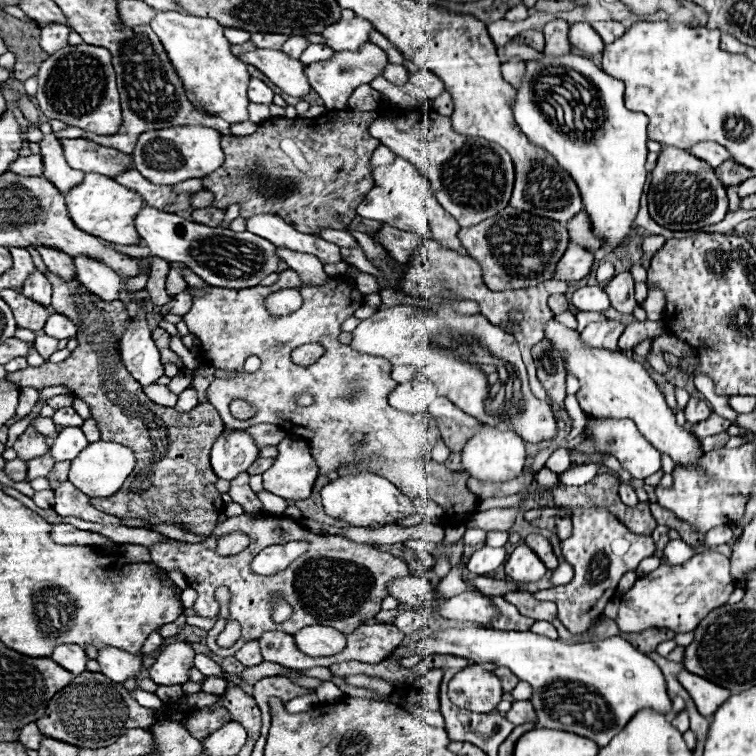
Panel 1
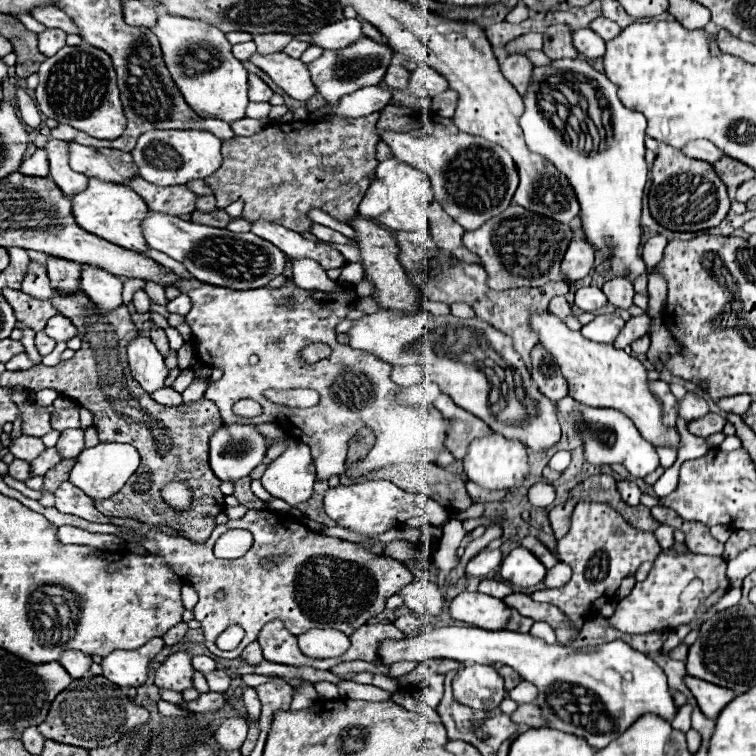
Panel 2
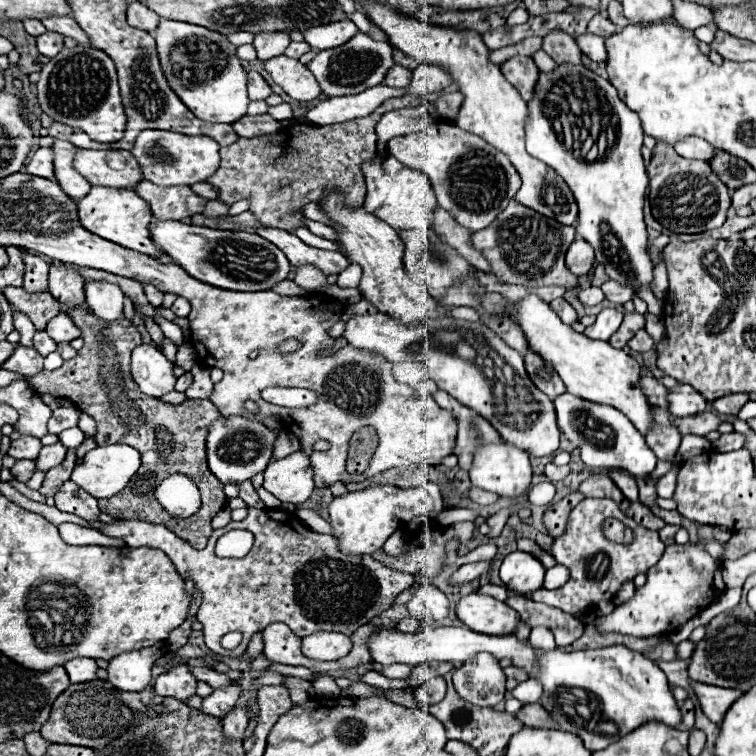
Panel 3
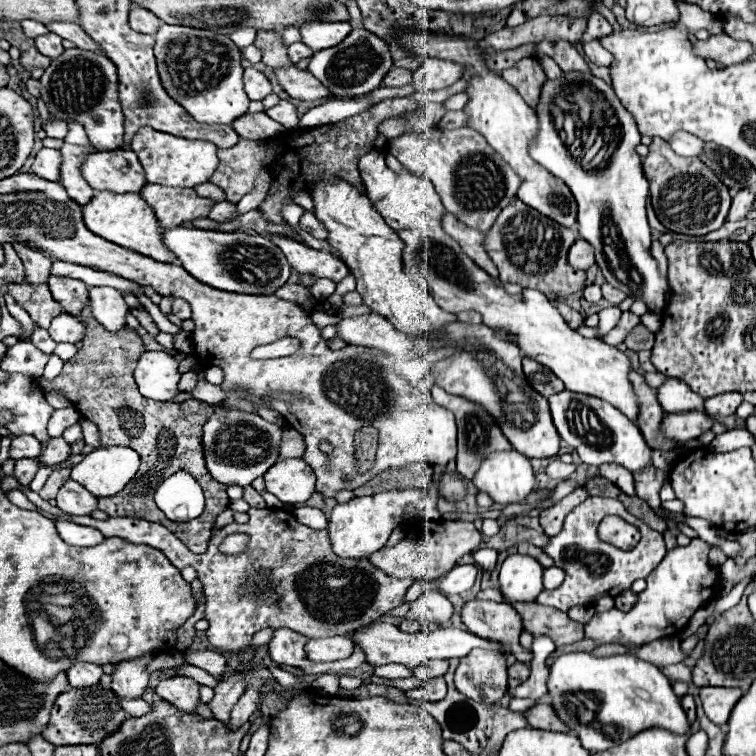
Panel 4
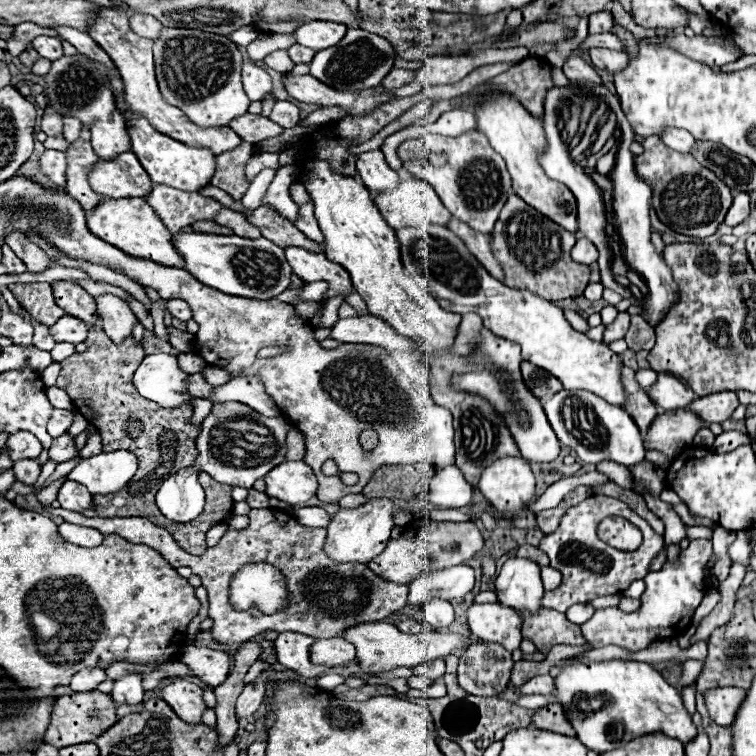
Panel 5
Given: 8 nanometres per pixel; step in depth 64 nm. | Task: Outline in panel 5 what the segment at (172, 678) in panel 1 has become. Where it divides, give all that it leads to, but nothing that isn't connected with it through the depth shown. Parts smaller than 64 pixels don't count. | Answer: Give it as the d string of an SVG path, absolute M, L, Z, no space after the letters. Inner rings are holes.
M176 678L172 680L172 684L166 684L162 688L162 700L166 700L174 712L178 712L178 716L182 716L182 720L188 722L202 722L202 712L206 708L204 700L202 700L202 688L196 686L194 682Z

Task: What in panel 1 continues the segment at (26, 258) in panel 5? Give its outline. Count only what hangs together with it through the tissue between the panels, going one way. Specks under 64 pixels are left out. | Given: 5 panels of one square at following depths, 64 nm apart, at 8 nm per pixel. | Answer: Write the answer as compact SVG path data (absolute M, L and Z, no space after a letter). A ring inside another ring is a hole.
M34 270L34 272L28 276L28 280L26 280L24 288L22 288L22 294L24 294L26 298L30 298L30 300L34 300L34 302L38 302L38 304L42 304L42 306L48 308L48 306L50 306L52 288L50 288L50 282L46 280L46 276L42 276L42 272Z

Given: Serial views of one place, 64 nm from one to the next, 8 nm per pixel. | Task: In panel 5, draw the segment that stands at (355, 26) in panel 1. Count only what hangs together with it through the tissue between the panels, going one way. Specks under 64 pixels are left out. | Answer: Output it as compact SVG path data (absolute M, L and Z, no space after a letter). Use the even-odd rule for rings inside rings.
M324 20L304 22L294 30L296 42L306 48L312 48L312 50L322 50L322 48L330 48L330 46L338 44L338 40L342 40L342 36L346 36L346 32L348 32L346 24L324 22Z

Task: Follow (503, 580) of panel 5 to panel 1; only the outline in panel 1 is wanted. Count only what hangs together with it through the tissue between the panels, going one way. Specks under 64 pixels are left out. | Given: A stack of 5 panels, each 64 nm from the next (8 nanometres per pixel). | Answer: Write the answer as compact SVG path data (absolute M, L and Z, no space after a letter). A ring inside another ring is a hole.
M520 544L514 548L506 562L506 574L512 576L514 582L528 584L540 580L546 574L546 566L526 544Z

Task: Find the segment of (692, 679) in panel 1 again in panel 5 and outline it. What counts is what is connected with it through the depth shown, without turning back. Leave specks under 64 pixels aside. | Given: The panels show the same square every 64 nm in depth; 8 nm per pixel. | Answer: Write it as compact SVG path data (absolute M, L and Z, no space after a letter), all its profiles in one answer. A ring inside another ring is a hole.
M712 688L708 692L704 692L704 700L706 700L706 708L710 718L718 724L718 726L730 726L734 722L736 710L742 704L746 696L746 690L742 688Z

